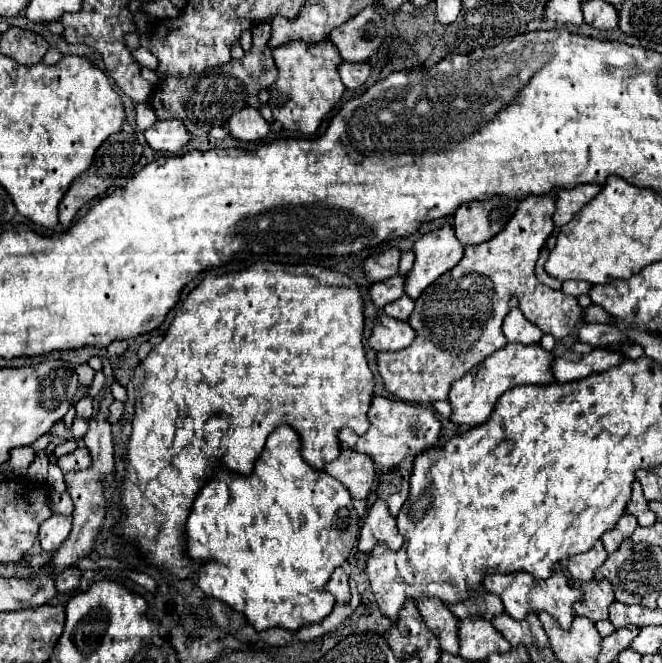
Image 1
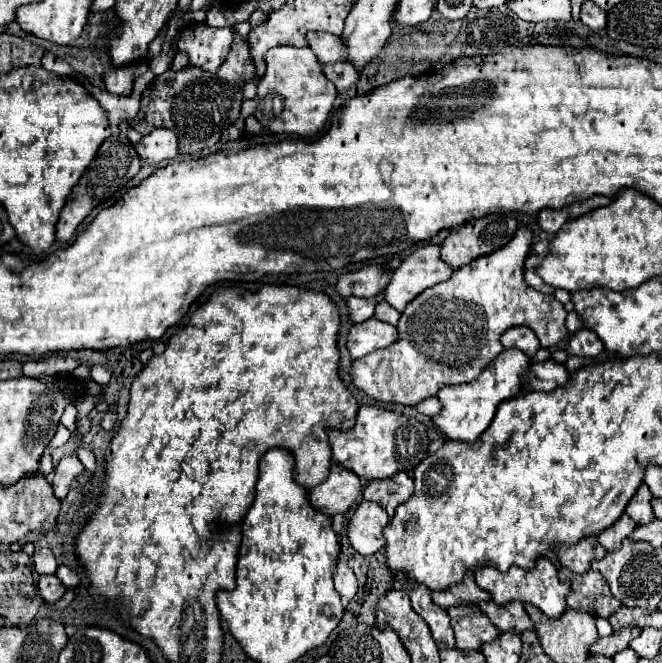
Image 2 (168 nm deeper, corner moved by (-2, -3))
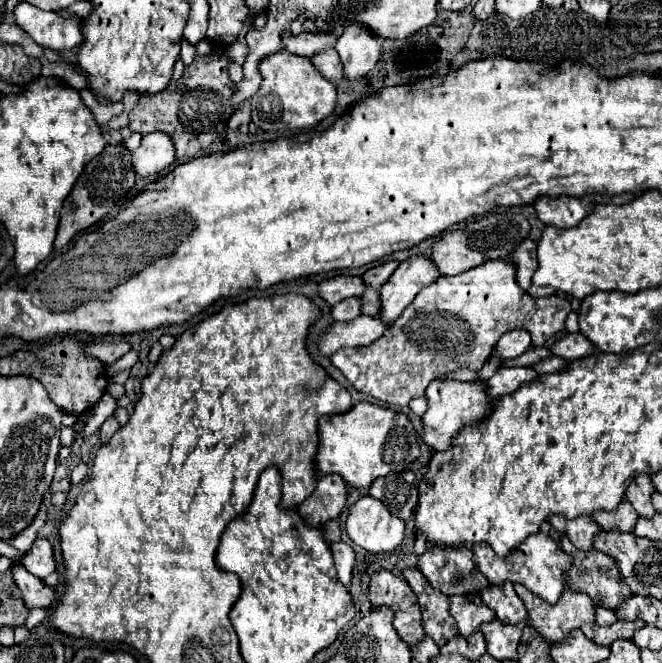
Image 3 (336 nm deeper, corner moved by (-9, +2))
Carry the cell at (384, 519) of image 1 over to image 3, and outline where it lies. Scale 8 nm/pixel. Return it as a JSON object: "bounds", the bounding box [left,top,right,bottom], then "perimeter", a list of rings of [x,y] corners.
{"bounds":[345,496,405,552],"perimeter":[[[363,496],[349,508],[345,530],[363,550],[391,552],[403,540],[405,522],[393,516],[381,500]]]}

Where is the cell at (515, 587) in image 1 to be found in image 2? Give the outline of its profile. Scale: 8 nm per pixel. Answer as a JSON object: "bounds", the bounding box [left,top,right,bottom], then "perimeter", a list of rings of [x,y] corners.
{"bounds":[474,557,568,619],"perimeter":[[[540,557],[534,565],[534,569],[522,569],[522,567],[512,567],[508,569],[506,573],[500,573],[496,567],[492,565],[484,565],[484,567],[478,567],[474,571],[474,579],[476,583],[486,589],[490,595],[492,595],[492,601],[498,603],[498,605],[504,605],[512,599],[516,601],[526,601],[526,603],[532,603],[536,605],[538,609],[542,609],[548,617],[556,619],[560,617],[560,613],[564,613],[566,609],[566,595],[568,595],[568,583],[562,583],[558,579],[558,571],[556,567],[550,563],[548,557]]]}

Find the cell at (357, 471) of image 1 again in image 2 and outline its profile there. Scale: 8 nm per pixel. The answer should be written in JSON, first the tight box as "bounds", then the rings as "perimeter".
{"bounds":[308,465,360,517],"perimeter":[[[332,465],[328,479],[308,491],[308,499],[314,509],[334,517],[336,513],[346,513],[356,503],[360,491],[360,479],[354,473],[348,473],[348,469],[340,465]]]}

